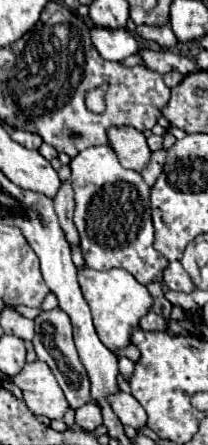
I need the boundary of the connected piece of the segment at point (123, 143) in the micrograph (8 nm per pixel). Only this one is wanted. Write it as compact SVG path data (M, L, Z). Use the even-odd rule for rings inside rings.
M129 126L111 128L109 130L109 142L111 142L111 148L115 150L123 168L141 172L149 164L151 150L147 146L143 132L129 128Z

